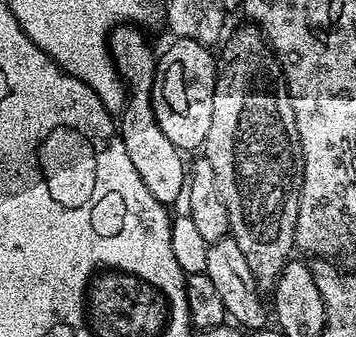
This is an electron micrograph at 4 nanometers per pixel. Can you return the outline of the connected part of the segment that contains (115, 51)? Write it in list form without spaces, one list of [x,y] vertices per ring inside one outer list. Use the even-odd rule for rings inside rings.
[[[119,25],[110,33],[110,55],[114,58],[114,65],[118,74],[122,76],[126,84],[128,98],[125,107],[120,112],[120,134],[124,141],[124,149],[131,159],[132,165],[136,165],[136,173],[140,173],[140,181],[148,185],[148,193],[159,201],[169,204],[179,196],[180,189],[188,179],[187,164],[182,164],[183,152],[179,151],[156,121],[156,113],[152,109],[152,93],[154,78],[158,68],[156,51],[150,48],[150,43],[141,35],[139,28],[134,25]]]

